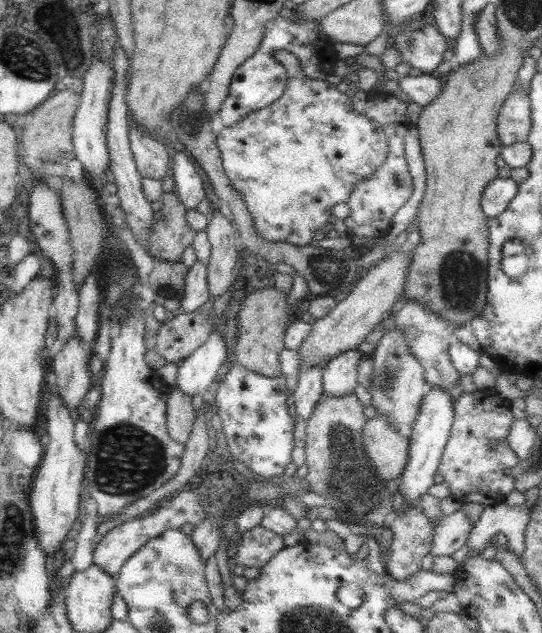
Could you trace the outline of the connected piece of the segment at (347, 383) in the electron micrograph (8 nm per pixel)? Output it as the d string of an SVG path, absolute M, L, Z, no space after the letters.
M358 349L345 351L323 368L323 396L344 397L353 394L358 385L358 365L362 355Z

